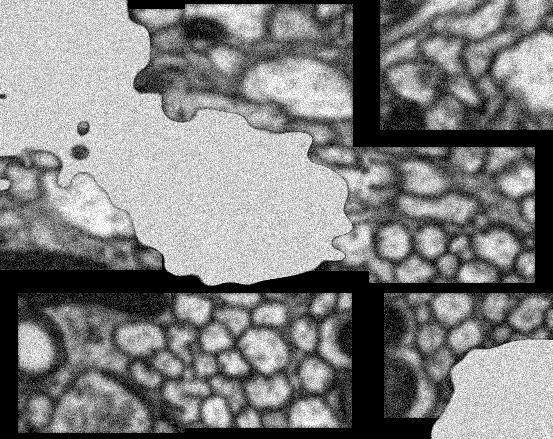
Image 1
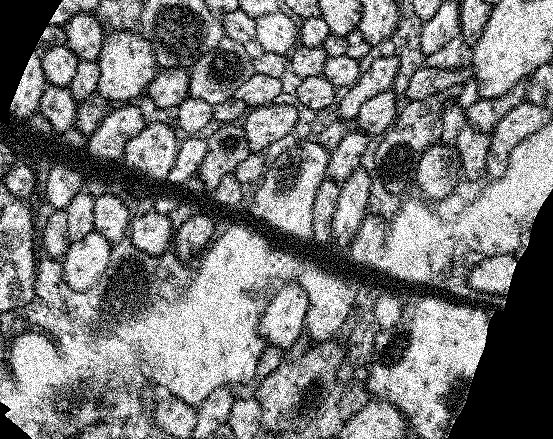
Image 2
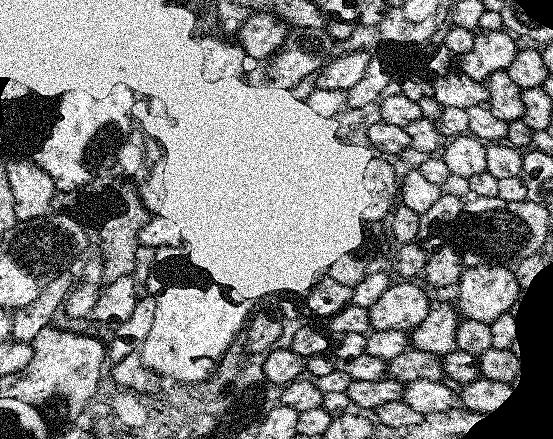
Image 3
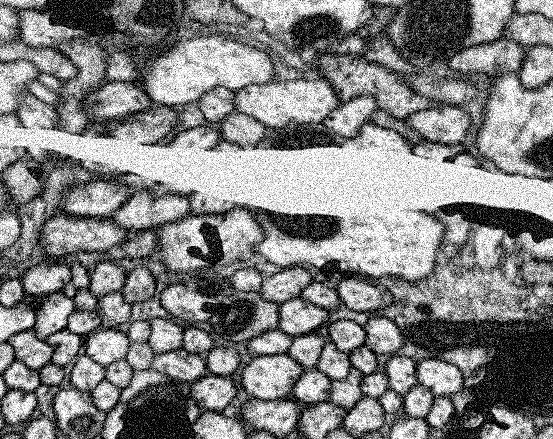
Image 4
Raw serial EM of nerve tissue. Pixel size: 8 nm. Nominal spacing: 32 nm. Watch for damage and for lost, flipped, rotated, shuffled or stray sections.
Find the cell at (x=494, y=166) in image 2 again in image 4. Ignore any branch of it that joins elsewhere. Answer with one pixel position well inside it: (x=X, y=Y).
(x=44, y=27)

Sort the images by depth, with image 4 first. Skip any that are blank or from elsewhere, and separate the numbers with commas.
4, 3, 1, 2

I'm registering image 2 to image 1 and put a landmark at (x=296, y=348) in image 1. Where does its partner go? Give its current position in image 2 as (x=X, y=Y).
(x=176, y=119)

